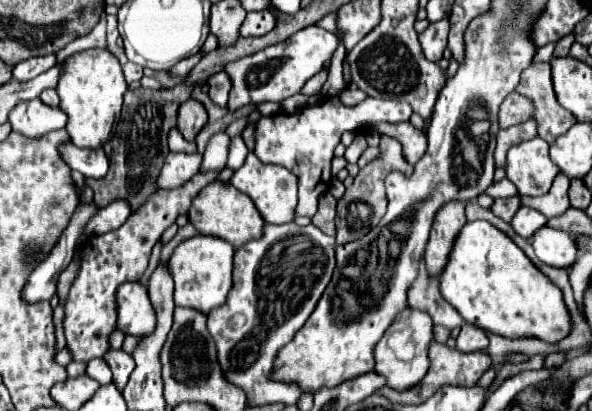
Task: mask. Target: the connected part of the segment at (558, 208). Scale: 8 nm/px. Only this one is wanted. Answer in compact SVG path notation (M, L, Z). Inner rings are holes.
M558 173L552 187L550 187L550 191L546 195L540 195L540 197L518 195L520 203L540 211L546 217L560 215L570 207L570 203L568 203L568 183L570 183L570 179L564 173Z

